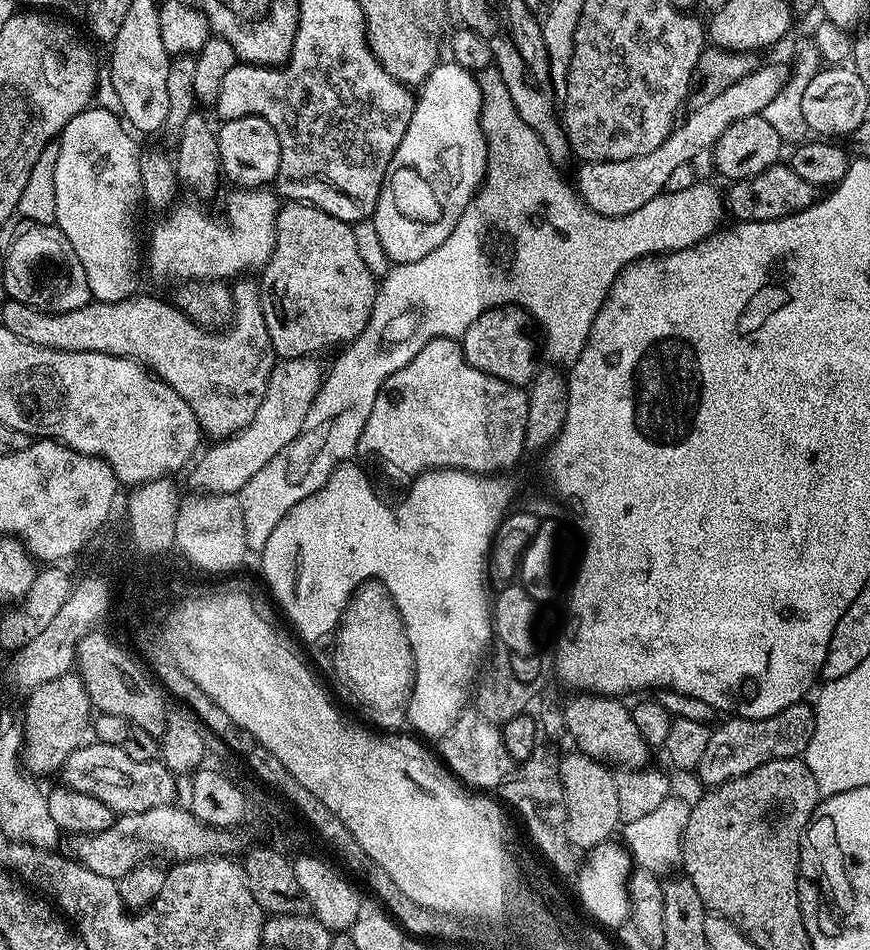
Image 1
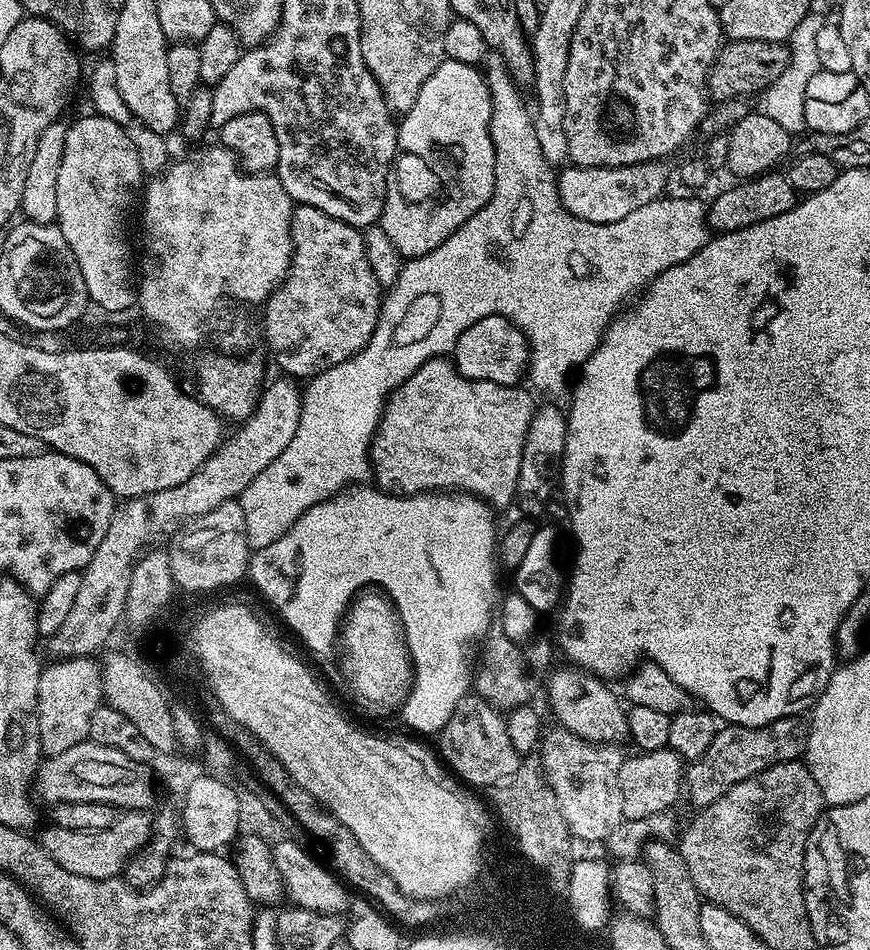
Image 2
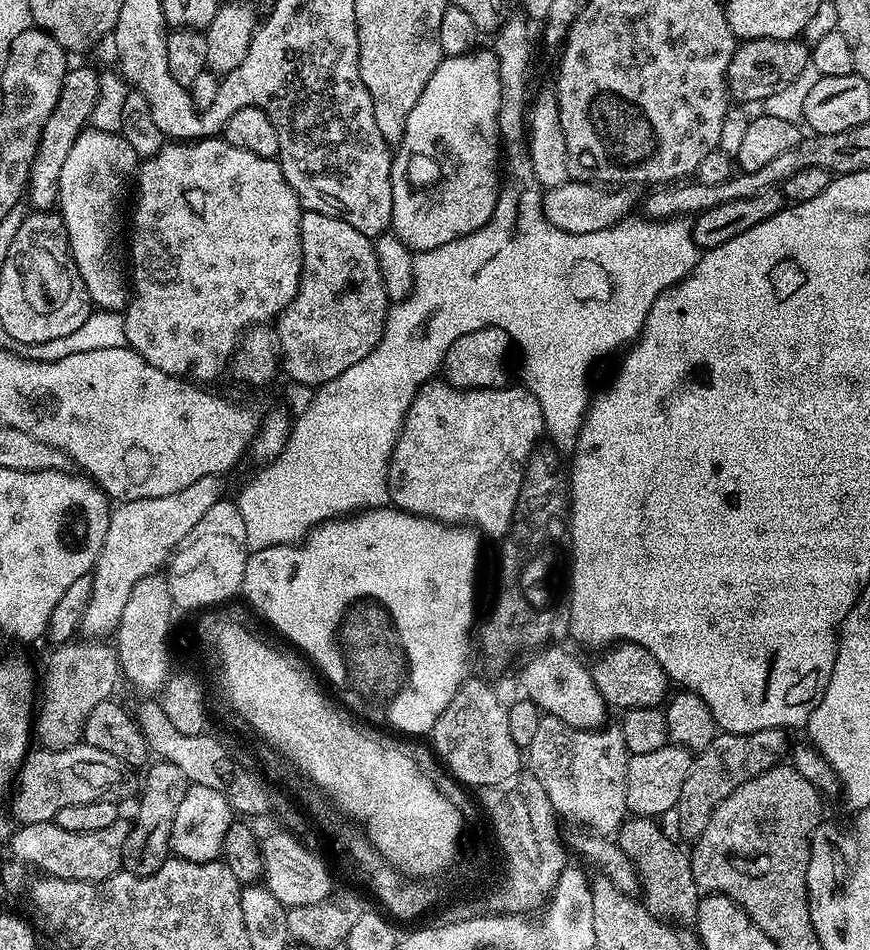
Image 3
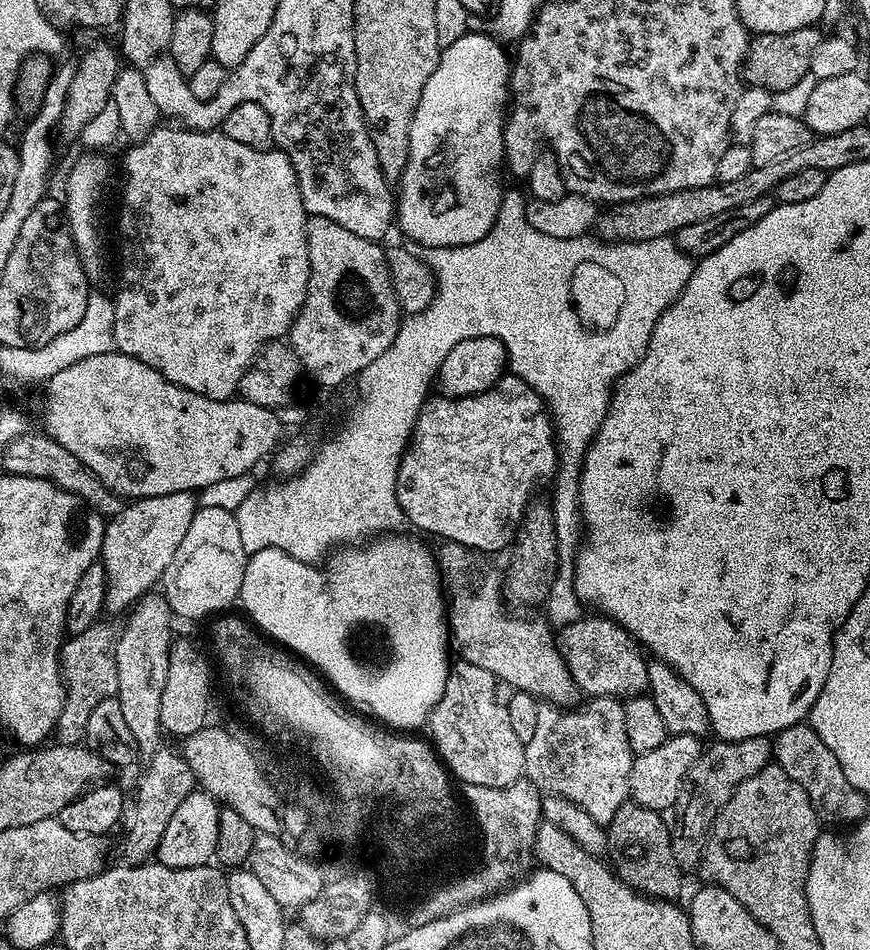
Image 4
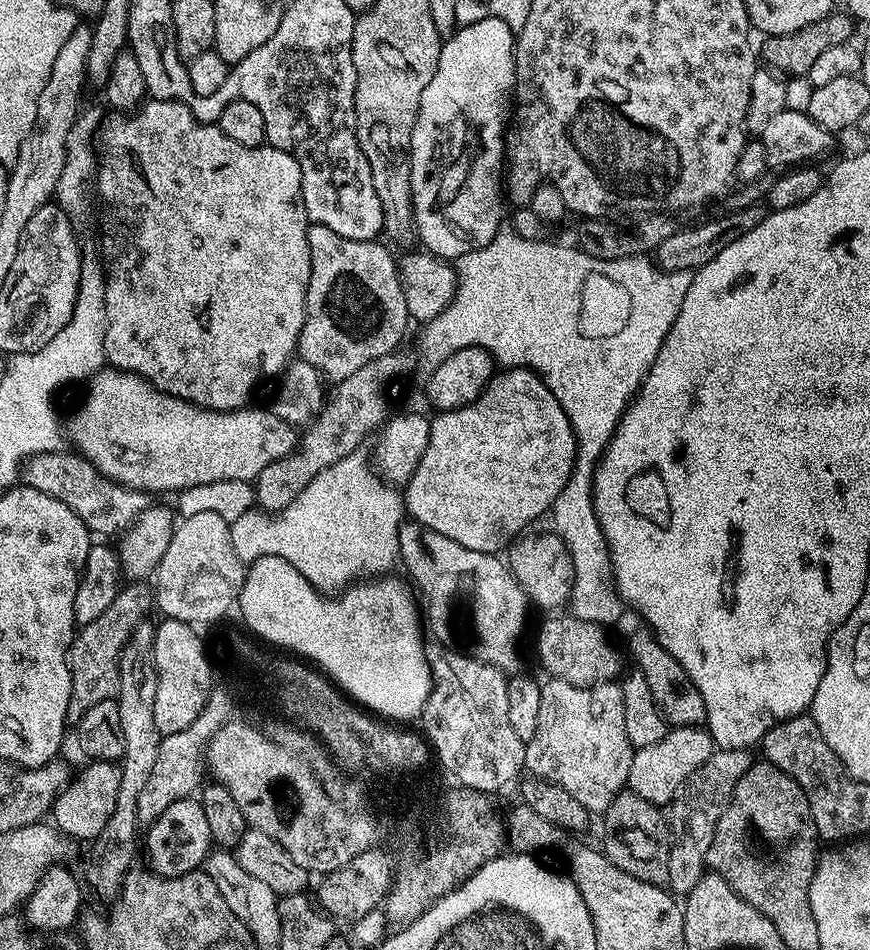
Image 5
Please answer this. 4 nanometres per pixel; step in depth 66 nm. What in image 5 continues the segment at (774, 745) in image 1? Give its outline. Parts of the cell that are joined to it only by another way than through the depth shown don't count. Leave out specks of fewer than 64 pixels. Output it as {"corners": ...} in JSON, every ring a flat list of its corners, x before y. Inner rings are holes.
{"corners":[[716,748,698,770,690,777,670,805,670,843,668,844,667,887,676,894,686,894,698,886,706,874,710,842,714,842,714,830,718,818,730,806,734,786,750,770,754,763,753,753,747,748]]}

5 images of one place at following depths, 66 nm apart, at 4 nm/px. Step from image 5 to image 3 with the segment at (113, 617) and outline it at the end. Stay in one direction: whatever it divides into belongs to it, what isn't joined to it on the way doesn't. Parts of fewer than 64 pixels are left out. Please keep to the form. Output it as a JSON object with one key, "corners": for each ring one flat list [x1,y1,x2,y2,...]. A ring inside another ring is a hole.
{"corners":[[76,638,67,644,62,644,51,649,48,656,48,665,44,668,44,705,39,705,38,719,34,724,34,732,39,743,45,748,69,748,81,743,86,726,86,718,90,718,90,710,98,706,98,702,109,699,116,688,116,683,121,683,119,659,116,657,115,647,104,640,91,638]]}

